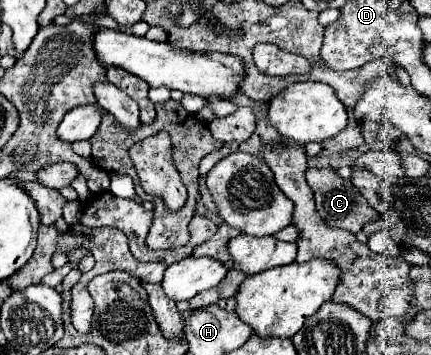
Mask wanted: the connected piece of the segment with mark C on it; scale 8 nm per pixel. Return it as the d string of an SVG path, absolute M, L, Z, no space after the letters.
M307 169L305 179L309 187L315 193L315 205L317 213L323 221L327 221L333 227L347 229L351 233L359 233L365 223L375 221L379 215L367 205L367 201L361 197L361 193L355 189L355 185L349 179L343 179L335 169Z

